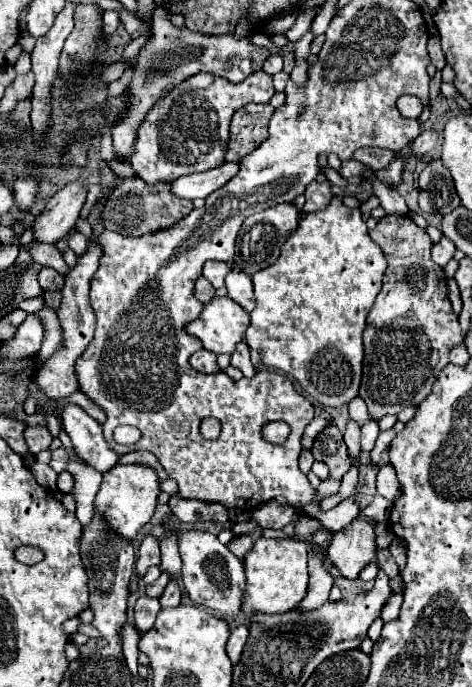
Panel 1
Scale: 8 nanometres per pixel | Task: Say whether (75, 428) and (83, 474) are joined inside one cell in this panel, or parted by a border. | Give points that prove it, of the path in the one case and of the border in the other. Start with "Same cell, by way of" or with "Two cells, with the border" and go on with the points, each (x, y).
Two cells, with the border (62, 416), (64, 418), (63, 429), (69, 435), (75, 453), (87, 465), (94, 467), (102, 474)

